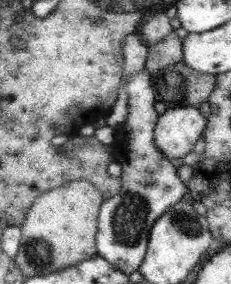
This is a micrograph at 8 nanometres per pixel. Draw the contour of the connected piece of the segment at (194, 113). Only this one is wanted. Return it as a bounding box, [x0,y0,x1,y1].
[153,107,205,159]

